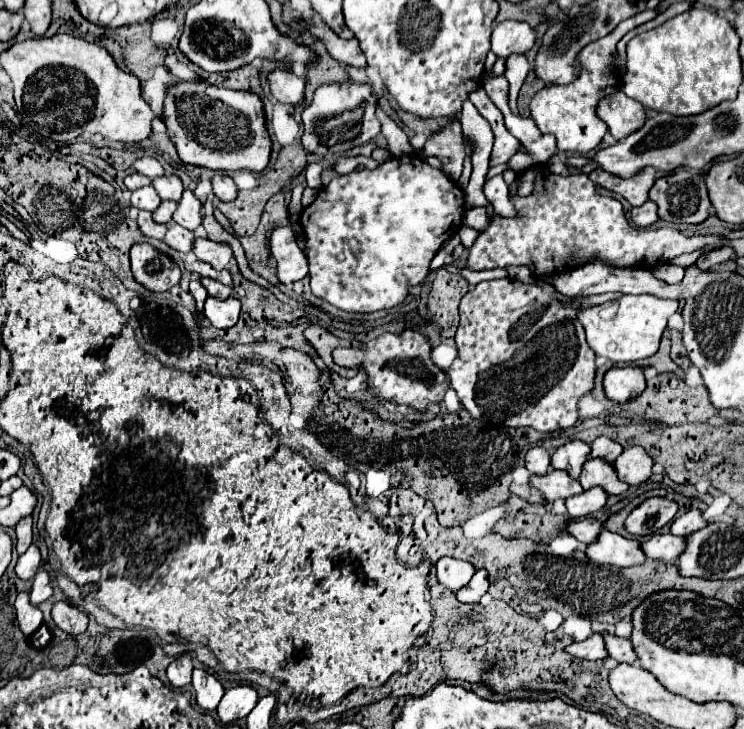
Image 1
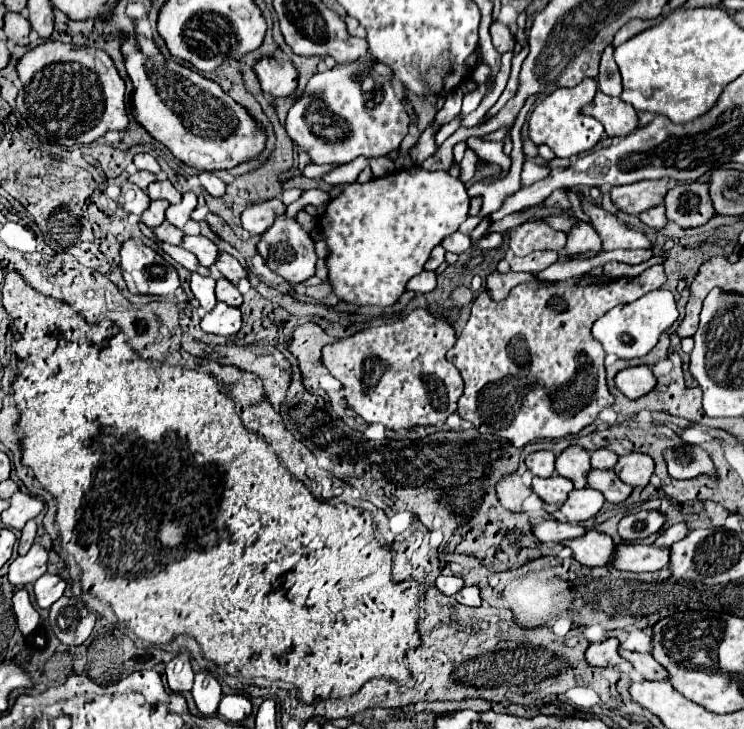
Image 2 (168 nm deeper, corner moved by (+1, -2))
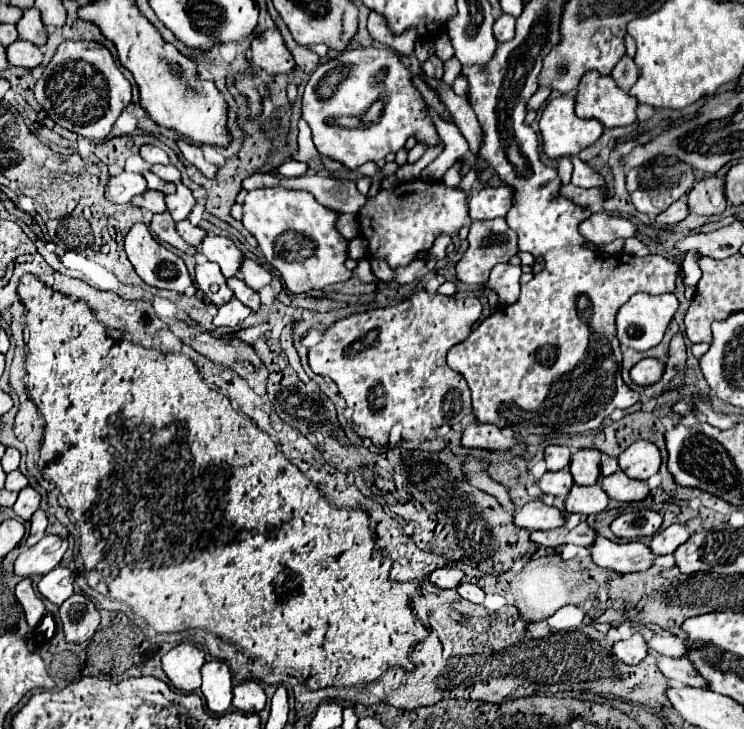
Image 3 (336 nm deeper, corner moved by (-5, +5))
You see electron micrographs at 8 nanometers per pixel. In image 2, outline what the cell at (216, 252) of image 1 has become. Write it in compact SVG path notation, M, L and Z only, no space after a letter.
M221 252L221 254L219 254L219 258L217 258L217 262L215 262L215 268L217 268L229 282L233 282L233 284L237 284L239 278L245 278L245 276L247 276L245 268L237 262L237 258L233 258L233 256L227 254L227 252Z

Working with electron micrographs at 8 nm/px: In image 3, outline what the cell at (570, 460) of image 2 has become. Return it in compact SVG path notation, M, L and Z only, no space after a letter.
M579 449L571 457L571 475L577 485L595 485L599 481L601 451L597 449Z

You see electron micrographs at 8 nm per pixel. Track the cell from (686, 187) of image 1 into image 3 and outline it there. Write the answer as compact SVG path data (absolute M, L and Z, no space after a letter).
M707 177L707 179L699 181L687 195L687 203L693 213L721 215L727 207L725 179L723 177Z

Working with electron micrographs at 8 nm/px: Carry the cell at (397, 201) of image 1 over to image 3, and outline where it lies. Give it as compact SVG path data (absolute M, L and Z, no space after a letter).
M421 179L401 183L393 191L381 189L377 197L369 197L367 205L359 211L359 223L361 237L369 241L369 255L387 259L389 265L397 269L409 265L419 251L431 249L441 233L451 235L471 223L467 215L467 193Z

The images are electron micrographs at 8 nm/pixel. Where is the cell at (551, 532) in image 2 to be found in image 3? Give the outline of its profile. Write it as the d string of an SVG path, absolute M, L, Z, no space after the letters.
M533 499L533 501L527 501L519 511L515 511L513 523L525 529L547 531L547 529L561 527L565 523L565 517L557 507L549 507L541 499Z

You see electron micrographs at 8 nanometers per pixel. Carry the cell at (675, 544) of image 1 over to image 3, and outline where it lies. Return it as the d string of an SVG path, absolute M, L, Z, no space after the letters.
M601 535L587 547L587 551L597 567L605 567L617 573L645 571L655 561L653 551L641 541L613 543Z

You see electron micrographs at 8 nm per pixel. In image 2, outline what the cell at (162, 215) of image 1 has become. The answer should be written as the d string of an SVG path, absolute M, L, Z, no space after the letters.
M155 200L155 202L151 202L151 206L143 212L141 222L145 222L149 228L155 228L155 226L163 224L165 210L167 208L169 208L169 202L167 200Z

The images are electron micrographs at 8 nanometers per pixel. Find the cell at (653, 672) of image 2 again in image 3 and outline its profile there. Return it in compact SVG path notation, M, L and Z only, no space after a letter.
M657 655L657 665L661 673L679 685L689 685L689 687L707 687L707 681L699 675L699 671L691 665L689 659L671 659Z

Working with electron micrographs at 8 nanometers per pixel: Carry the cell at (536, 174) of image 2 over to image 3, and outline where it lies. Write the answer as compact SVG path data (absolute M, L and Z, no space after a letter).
M561 95L551 99L541 115L539 129L543 135L543 149L551 159L561 155L577 155L581 149L595 143L603 133L603 125L599 121L579 119L573 105L573 97Z

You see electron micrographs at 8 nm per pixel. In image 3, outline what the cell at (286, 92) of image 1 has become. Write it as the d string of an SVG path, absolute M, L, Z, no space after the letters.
M267 29L257 35L251 43L251 51L255 65L259 65L269 75L289 73L295 67L293 57L277 29Z

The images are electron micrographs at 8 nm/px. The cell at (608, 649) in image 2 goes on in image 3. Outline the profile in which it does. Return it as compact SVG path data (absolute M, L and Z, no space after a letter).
M635 633L631 639L615 643L613 655L619 661L627 663L627 665L637 665L637 663L641 663L647 657L647 649L649 647L647 647L647 641L643 639L643 635L641 633Z

